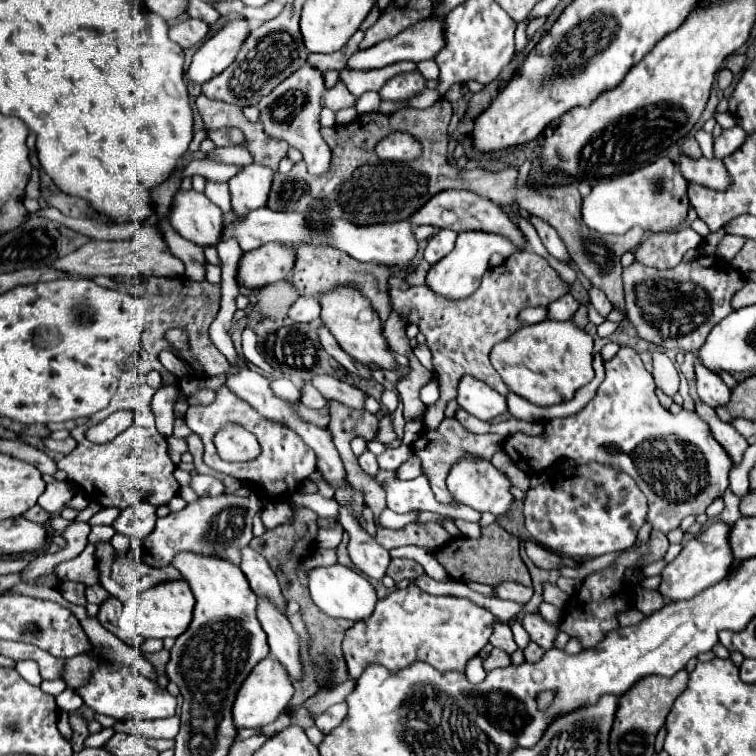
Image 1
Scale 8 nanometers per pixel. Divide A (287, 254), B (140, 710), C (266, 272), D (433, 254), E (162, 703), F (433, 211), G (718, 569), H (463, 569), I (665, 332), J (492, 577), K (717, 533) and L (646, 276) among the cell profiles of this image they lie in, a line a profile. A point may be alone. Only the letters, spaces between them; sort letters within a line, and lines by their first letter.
A C
B E
D
F
G K
H J
I L

